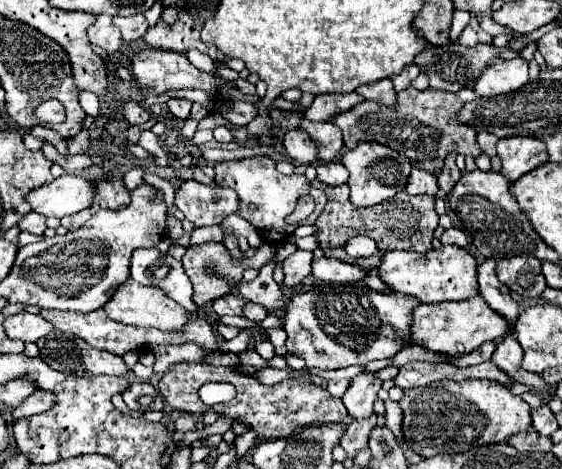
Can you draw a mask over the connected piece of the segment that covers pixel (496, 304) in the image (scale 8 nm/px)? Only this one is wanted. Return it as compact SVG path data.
M486 258L478 266L480 296L488 302L490 308L500 312L502 316L506 316L514 324L518 314L520 314L520 304L510 298L510 290L504 284L500 284L500 280L496 278L494 268L496 268L496 260L494 258Z

